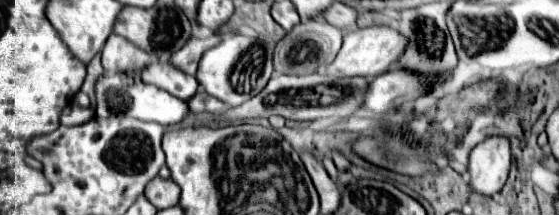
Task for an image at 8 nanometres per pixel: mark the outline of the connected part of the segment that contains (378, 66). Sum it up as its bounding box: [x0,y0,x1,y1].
[326,27,408,77]

